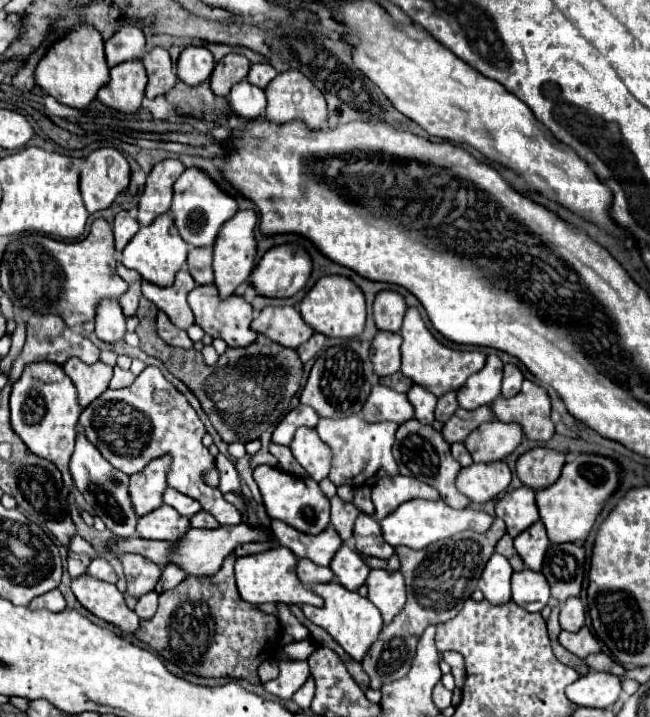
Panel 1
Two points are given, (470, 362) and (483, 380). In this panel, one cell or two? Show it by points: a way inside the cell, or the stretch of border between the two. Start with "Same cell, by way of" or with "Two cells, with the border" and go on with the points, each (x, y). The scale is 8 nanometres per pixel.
Two cells, with the border (457, 391), (462, 388), (462, 385), (466, 384), (466, 381), (471, 376), (474, 376), (484, 368), (487, 356)

